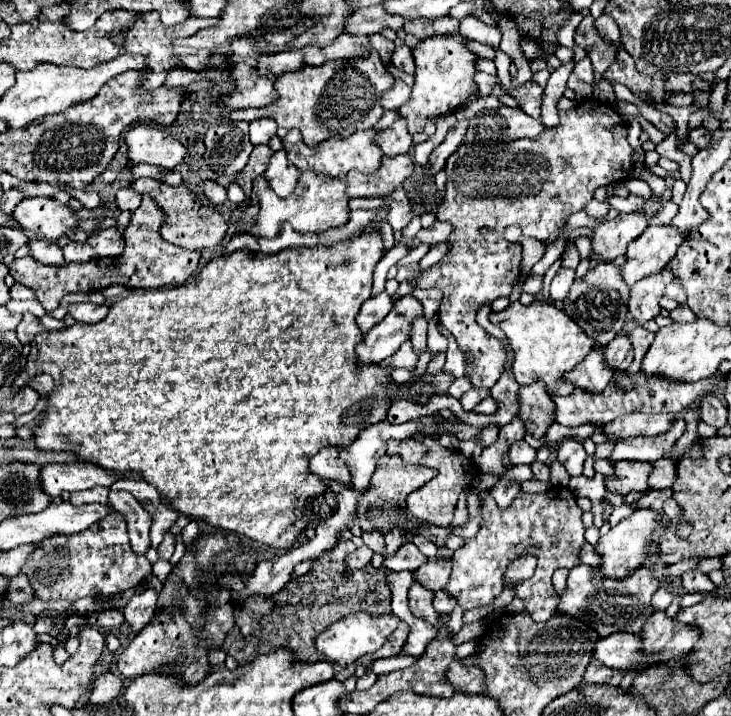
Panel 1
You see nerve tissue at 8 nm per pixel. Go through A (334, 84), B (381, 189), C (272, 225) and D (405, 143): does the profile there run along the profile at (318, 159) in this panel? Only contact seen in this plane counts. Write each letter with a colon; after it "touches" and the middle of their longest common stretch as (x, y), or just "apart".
A: touches (325, 139)
B: touches (363, 172)
C: touches (321, 174)
D: touches (376, 145)

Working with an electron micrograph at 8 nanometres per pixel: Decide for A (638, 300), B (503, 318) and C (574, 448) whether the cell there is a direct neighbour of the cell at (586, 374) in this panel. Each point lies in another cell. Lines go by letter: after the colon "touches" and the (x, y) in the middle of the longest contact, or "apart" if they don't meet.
A: apart
B: touches (572, 369)
C: apart

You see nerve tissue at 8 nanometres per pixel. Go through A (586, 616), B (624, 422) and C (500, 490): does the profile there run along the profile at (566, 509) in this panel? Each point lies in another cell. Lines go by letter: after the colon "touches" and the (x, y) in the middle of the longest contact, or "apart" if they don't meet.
A: touches (557, 604)
B: apart
C: touches (500, 505)

